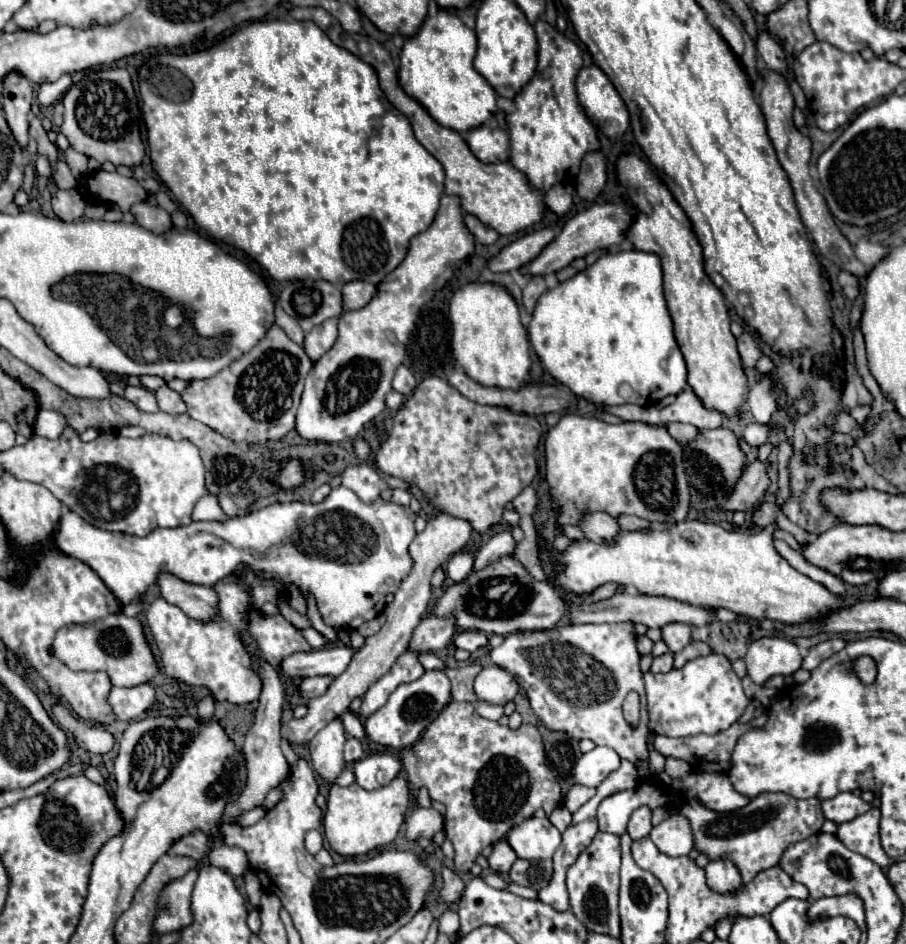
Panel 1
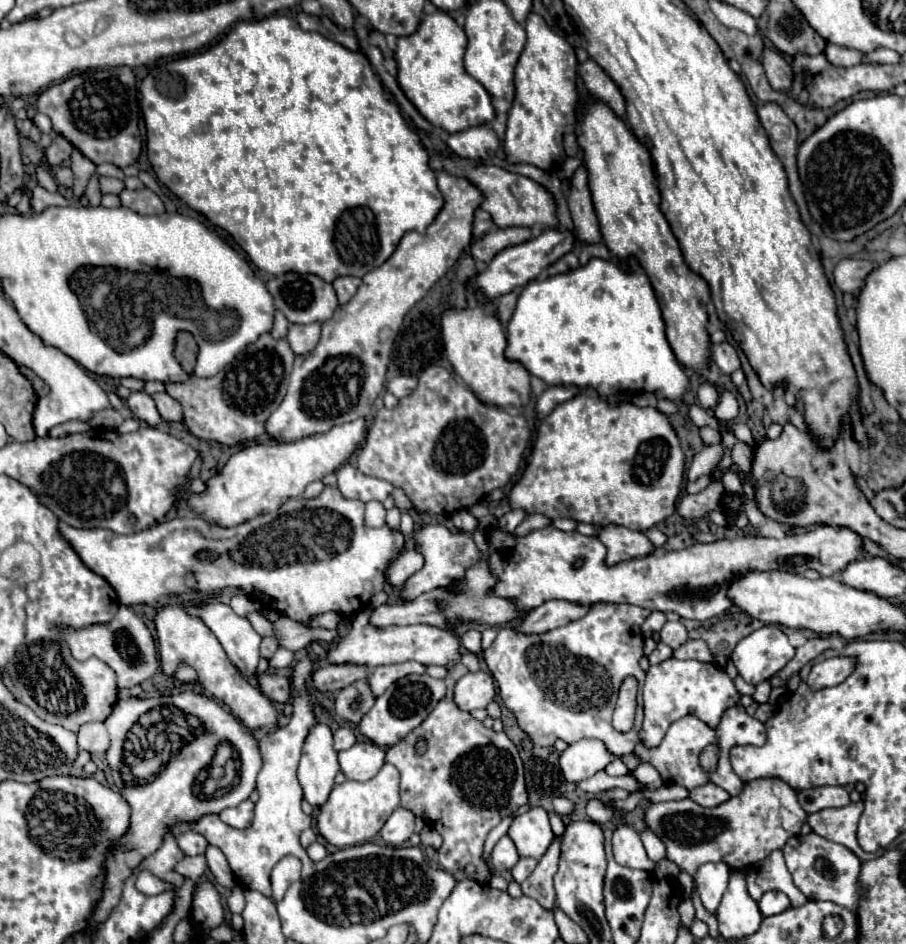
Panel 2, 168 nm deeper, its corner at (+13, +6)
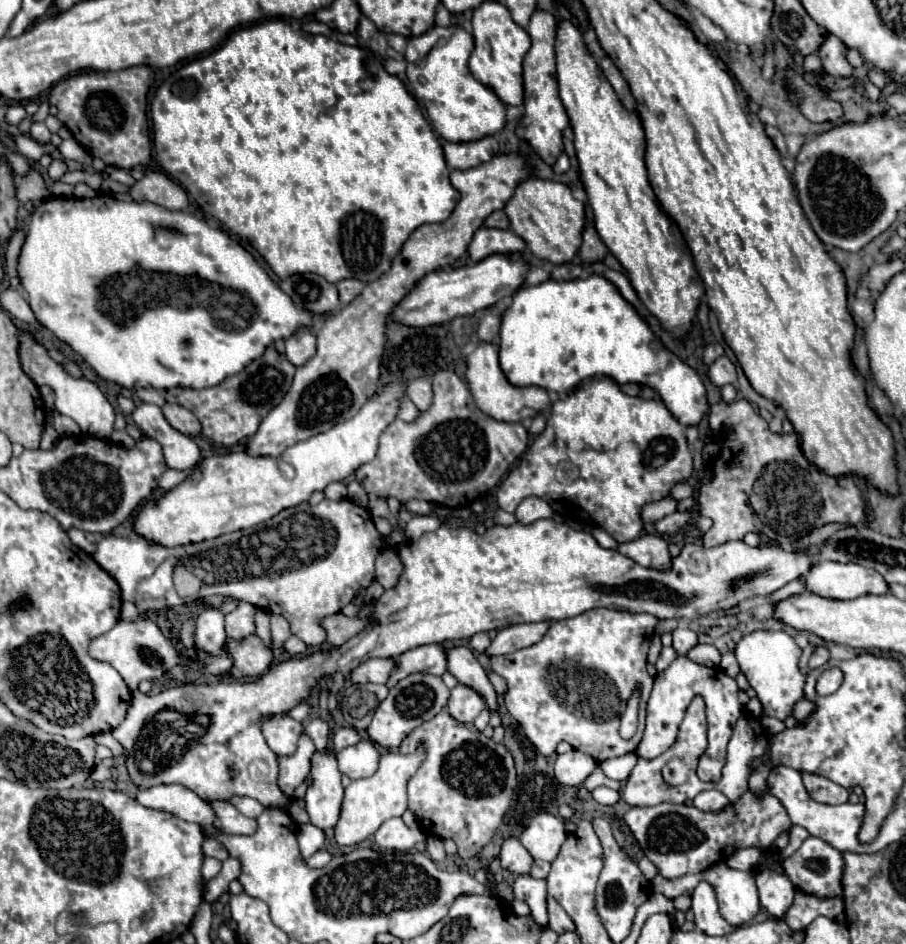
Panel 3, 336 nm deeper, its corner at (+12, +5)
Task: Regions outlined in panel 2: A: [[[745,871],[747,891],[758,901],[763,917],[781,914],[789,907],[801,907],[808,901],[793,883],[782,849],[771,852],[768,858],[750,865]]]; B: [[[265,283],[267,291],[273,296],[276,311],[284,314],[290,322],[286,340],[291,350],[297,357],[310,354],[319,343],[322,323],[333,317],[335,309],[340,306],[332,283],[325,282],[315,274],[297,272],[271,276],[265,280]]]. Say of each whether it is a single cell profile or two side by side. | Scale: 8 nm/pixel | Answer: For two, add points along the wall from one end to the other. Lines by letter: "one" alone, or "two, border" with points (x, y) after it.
A: two, border (758, 901), (767, 890), (773, 888), (779, 889), (785, 894), (790, 906)
B: two, border (290, 323), (303, 324), (312, 321), (319, 321), (321, 323)

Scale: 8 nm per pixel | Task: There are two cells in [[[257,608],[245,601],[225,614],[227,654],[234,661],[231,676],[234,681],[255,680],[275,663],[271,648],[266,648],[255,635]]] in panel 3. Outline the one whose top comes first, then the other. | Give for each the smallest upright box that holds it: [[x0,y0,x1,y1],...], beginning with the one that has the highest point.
[[225,601,257,642],[225,635,275,681]]

